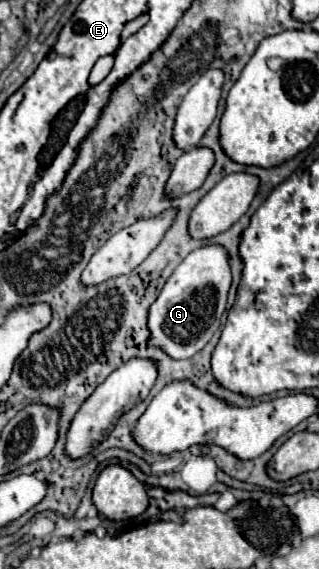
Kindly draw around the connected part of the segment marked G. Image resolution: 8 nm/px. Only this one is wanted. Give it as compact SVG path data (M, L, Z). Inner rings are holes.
M203 246L193 250L169 276L161 294L149 308L147 328L149 346L161 348L173 360L187 360L211 340L219 328L221 314L225 312L227 292L231 286L231 270L227 252L221 246Z

